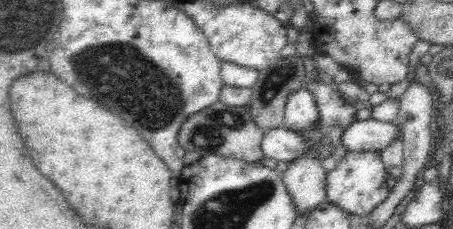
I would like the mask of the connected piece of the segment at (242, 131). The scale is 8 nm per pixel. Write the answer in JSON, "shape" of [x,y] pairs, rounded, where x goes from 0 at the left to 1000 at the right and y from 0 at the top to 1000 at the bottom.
{"shape":[[[477,445],[442,489],[430,489],[411,511],[402,555],[391,581],[391,620],[406,664],[424,664],[424,655],[437,655],[442,638],[433,638],[424,620],[428,585],[446,559],[459,559],[459,568],[477,568],[481,576],[481,603],[486,603],[486,629],[472,646],[472,672],[486,681],[508,681],[512,690],[541,699],[543,707],[570,712],[578,681],[578,651],[574,651],[574,624],[583,607],[585,576],[572,563],[572,555],[558,533],[552,511],[552,485],[545,463],[541,467],[501,467],[490,445]]]}

